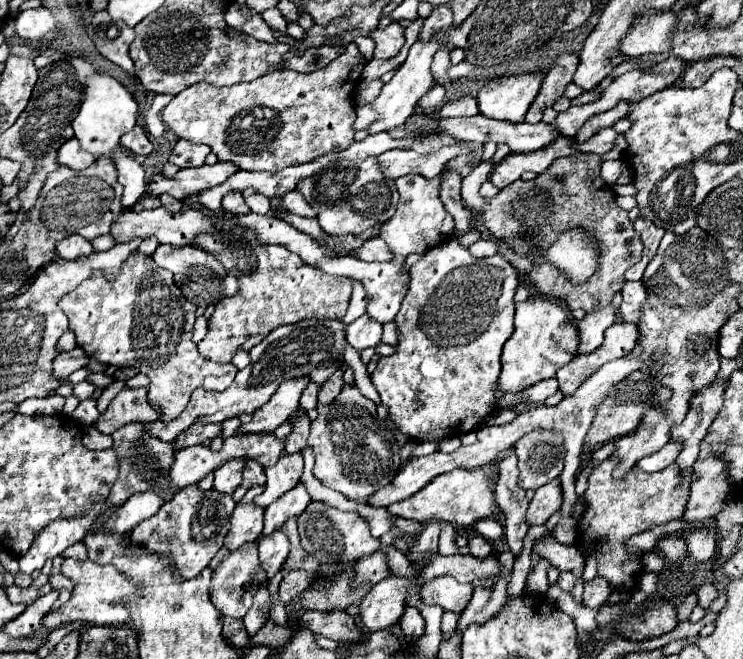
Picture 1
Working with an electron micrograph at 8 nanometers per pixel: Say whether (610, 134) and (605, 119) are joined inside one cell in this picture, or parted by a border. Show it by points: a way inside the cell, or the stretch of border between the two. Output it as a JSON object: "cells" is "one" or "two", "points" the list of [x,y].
{"cells":"two","points":[[574,139],[576,141],[585,141],[591,139],[591,136],[594,136],[597,132],[599,132],[599,130],[602,130],[603,128],[613,127]]}

